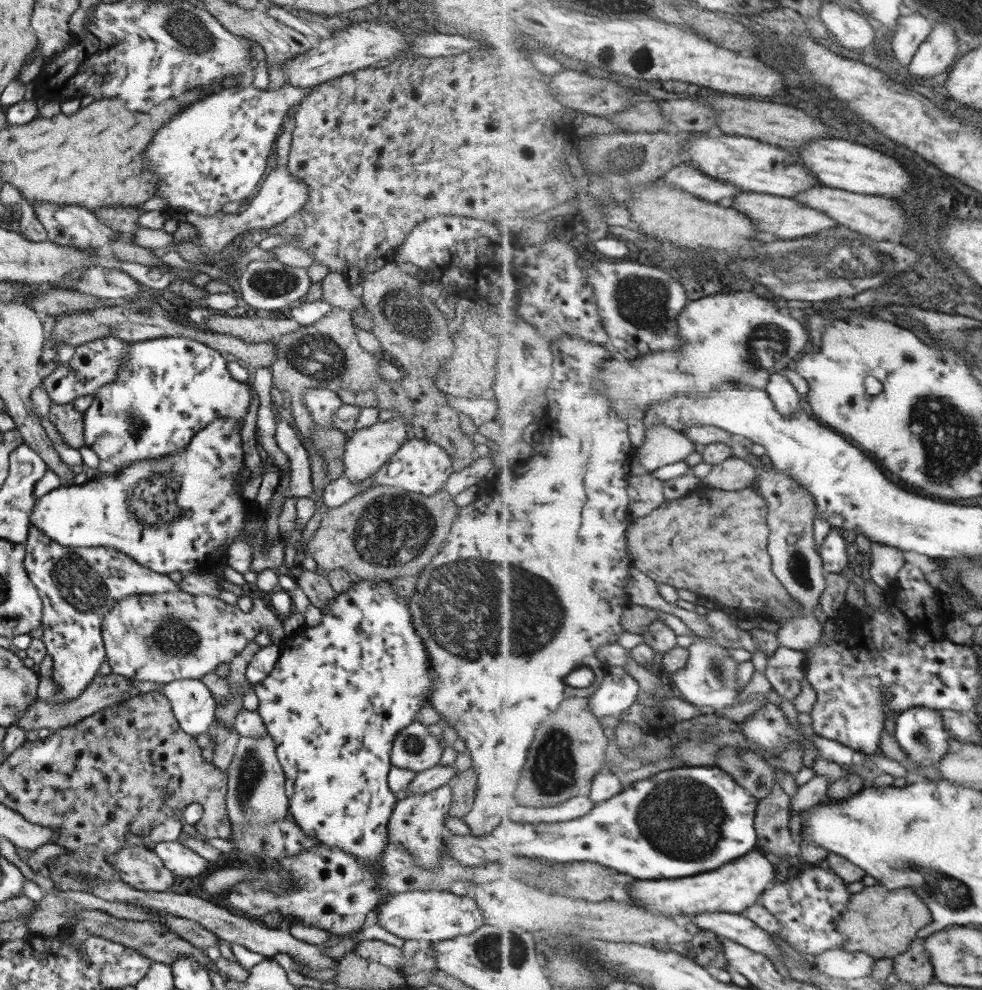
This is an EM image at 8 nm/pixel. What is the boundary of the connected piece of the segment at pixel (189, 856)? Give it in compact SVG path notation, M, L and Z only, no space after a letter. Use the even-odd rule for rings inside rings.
M178 840L160 842L153 851L174 875L195 878L210 872L208 860L184 847Z

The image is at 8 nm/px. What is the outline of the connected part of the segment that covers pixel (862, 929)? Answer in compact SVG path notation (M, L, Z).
M875 884L852 895L847 911L837 921L837 930L845 935L845 952L865 952L875 959L895 957L909 951L921 928L933 922L929 906L913 889L889 890Z

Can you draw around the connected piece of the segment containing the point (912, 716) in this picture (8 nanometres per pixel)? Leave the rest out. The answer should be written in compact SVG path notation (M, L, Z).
M913 707L904 710L895 720L894 735L908 754L908 760L918 766L938 767L953 739L946 729L942 711Z

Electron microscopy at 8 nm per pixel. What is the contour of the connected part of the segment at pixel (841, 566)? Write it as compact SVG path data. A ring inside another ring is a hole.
M830 529L818 549L824 562L824 571L826 574L841 573L847 569L847 566L849 566L847 544L847 540L841 536L840 530Z

